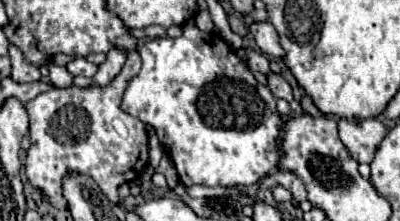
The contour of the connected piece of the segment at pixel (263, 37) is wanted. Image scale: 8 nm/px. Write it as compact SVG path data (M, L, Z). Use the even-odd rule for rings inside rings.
M254 22L250 26L256 44L260 46L260 50L270 56L270 58L284 58L284 50L278 42L278 32L270 22Z

